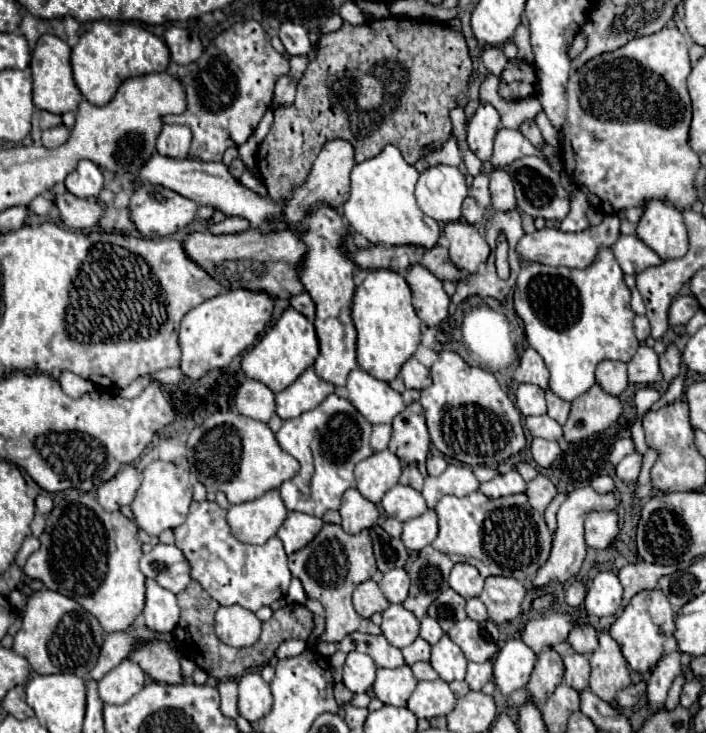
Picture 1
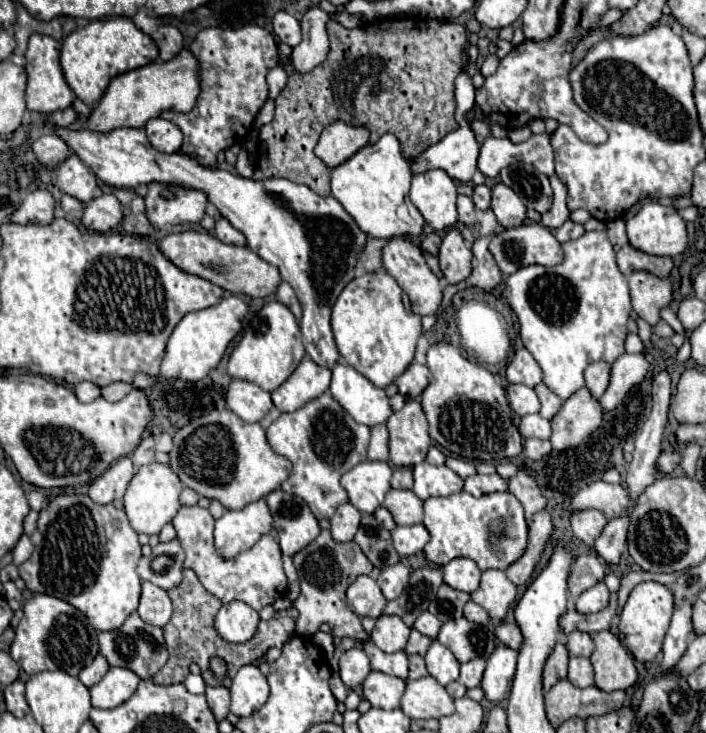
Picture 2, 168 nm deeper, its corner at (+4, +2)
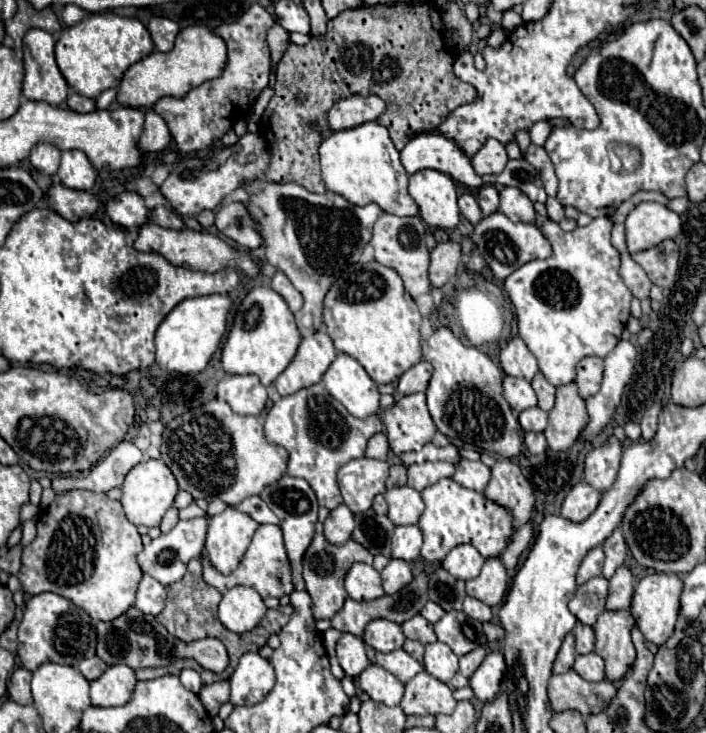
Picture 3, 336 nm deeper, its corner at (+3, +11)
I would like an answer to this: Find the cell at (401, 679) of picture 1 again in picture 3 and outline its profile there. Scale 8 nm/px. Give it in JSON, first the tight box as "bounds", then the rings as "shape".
{"bounds":[360,665,404,707],"shape":[[[368,665],[360,675],[360,689],[370,695],[370,699],[380,701],[388,707],[400,705],[402,695],[404,695],[404,685],[386,669],[378,665]]]}

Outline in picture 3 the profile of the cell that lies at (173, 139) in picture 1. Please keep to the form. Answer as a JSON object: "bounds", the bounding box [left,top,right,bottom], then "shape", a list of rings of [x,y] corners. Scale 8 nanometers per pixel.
{"bounds":[138,111,172,153],"shape":[[[148,111],[144,131],[138,139],[138,149],[144,153],[160,153],[170,145],[170,141],[172,135],[166,121],[156,111]]]}

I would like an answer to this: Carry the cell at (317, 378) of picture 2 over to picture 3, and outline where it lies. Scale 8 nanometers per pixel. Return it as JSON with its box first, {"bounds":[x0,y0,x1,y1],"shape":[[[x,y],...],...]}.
{"bounds":[274,325,336,395],"shape":[[[322,325],[314,335],[304,337],[298,345],[298,351],[290,365],[278,375],[274,381],[278,393],[292,395],[298,389],[310,387],[322,379],[322,373],[330,367],[330,363],[336,357],[336,349],[326,333],[326,327]]]}

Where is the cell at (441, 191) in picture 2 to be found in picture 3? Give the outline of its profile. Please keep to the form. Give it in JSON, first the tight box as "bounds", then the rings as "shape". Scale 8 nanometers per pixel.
{"bounds":[408,169,460,229],"shape":[[[424,169],[410,175],[408,185],[410,197],[420,209],[420,217],[430,227],[454,229],[460,221],[460,211],[456,203],[456,185],[450,175],[438,173],[434,169]]]}

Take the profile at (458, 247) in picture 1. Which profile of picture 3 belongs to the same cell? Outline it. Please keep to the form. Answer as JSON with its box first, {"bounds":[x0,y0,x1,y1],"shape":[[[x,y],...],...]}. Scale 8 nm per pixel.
{"bounds":[430,243,462,289],"shape":[[[438,243],[436,249],[430,253],[430,285],[436,289],[446,287],[456,275],[460,257],[462,253],[458,243]]]}

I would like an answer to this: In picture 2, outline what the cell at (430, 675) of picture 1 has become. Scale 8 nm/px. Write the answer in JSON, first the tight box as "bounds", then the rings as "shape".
{"bounds":[409,654,427,680],"shape":[[[417,654],[409,656],[409,680],[415,680],[415,678],[423,678],[427,676],[427,668],[425,668],[425,660]]]}

